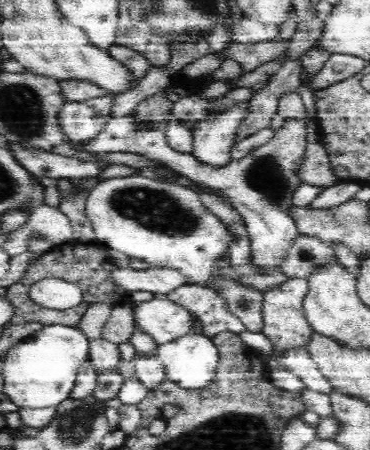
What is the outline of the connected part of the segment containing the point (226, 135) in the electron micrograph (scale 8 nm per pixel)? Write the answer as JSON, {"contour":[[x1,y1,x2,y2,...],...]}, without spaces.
{"contour":[[248,101,237,103,219,115,208,115,192,132,193,157,207,166,223,168,230,165,231,149,236,131,248,113]]}

